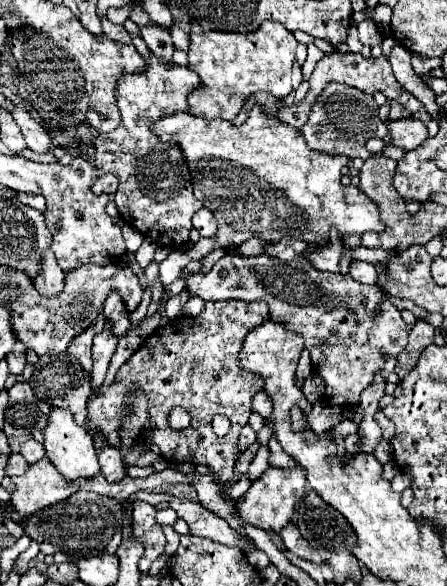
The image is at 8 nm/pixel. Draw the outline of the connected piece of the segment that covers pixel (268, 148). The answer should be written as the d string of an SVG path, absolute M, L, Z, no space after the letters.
M254 105L248 119L240 126L234 126L229 120L213 118L205 120L203 116L193 116L188 112L175 112L163 120L159 120L153 132L163 142L177 142L189 162L193 190L199 200L209 208L219 222L219 230L213 238L197 242L191 251L172 249L171 254L159 264L159 278L163 288L175 282L183 268L189 262L200 261L215 248L225 248L229 244L243 244L251 238L259 238L265 242L279 242L285 236L313 242L317 246L329 242L329 232L337 230L343 238L349 234L363 232L385 232L385 224L379 218L379 208L373 200L369 200L357 186L341 184L341 170L349 164L347 156L329 156L319 150L311 150L305 144L305 138L299 128L281 124L269 116L265 116L259 105Z

